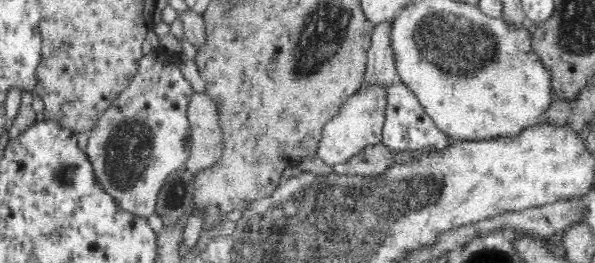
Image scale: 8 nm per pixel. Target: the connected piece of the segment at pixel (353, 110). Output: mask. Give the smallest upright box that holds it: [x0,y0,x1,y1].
[317,87,386,166]

